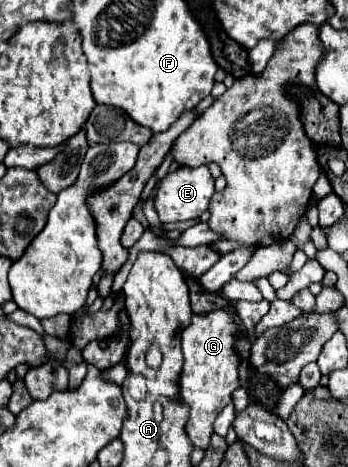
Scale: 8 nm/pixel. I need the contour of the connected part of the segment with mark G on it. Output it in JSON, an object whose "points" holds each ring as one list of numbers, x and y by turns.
{"points":[[225,310,193,314,191,324,181,332,181,348,185,362,179,374,179,402,189,406,189,420,185,424,185,430,193,448,209,448,213,422,219,412,231,402,233,390,239,388,239,354,235,350,235,336,237,326,233,326,233,320]]}

